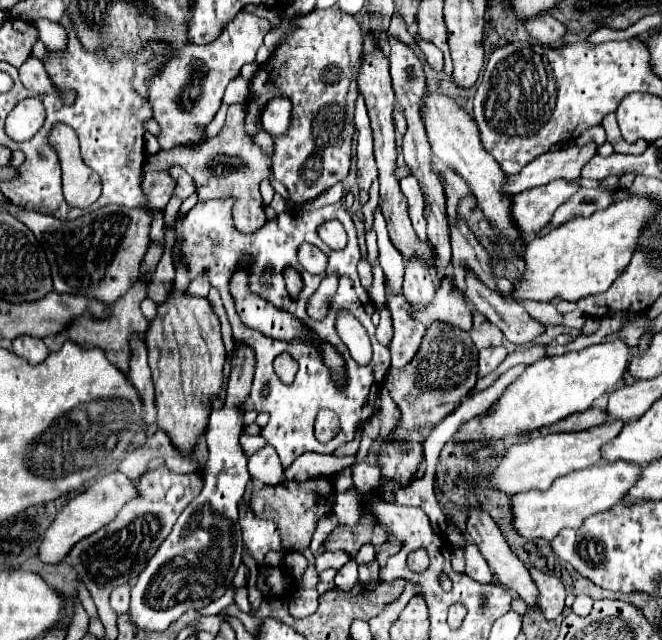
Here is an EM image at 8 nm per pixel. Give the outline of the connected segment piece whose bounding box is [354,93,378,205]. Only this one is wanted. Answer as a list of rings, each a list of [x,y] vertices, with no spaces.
[[[358,93],[356,99],[356,131],[358,131],[358,171],[356,171],[356,181],[360,187],[360,205],[366,205],[368,201],[368,189],[372,179],[378,177],[376,173],[376,161],[374,161],[374,153],[372,153],[372,127],[370,127],[370,119],[368,119],[368,111],[364,105],[364,95]]]

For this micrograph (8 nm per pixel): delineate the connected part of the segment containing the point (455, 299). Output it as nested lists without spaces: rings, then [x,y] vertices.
[[[446,275],[442,279],[442,285],[438,287],[432,305],[418,311],[416,305],[410,303],[410,309],[414,311],[416,319],[422,321],[424,325],[430,325],[432,321],[440,321],[440,323],[456,325],[466,333],[470,333],[472,329],[472,313],[468,305],[462,301],[462,297],[456,293],[456,287],[452,285],[452,275]]]

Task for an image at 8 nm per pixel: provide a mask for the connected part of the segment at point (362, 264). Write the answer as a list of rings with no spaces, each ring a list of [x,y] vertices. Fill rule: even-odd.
[[[361,259],[357,265],[357,271],[362,286],[366,291],[369,291],[373,280],[372,268],[369,262],[366,259]]]

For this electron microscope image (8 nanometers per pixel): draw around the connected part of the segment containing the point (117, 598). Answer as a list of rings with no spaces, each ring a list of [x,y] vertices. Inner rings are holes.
[[[122,585],[122,587],[116,587],[110,595],[110,605],[114,609],[116,615],[124,615],[128,613],[128,603],[130,603],[130,587],[128,585]]]

